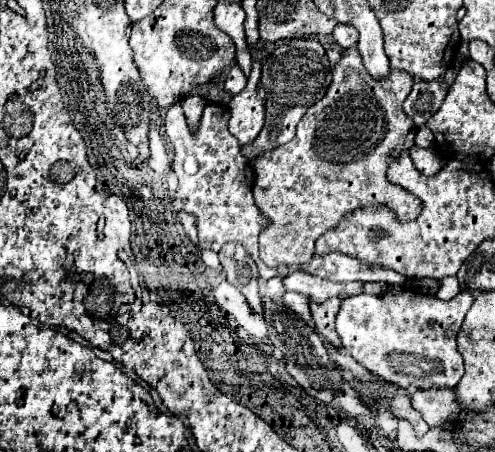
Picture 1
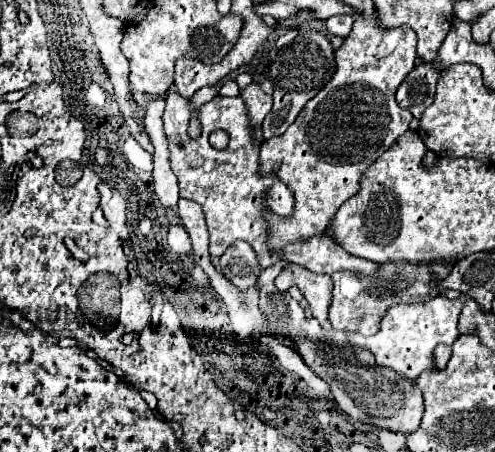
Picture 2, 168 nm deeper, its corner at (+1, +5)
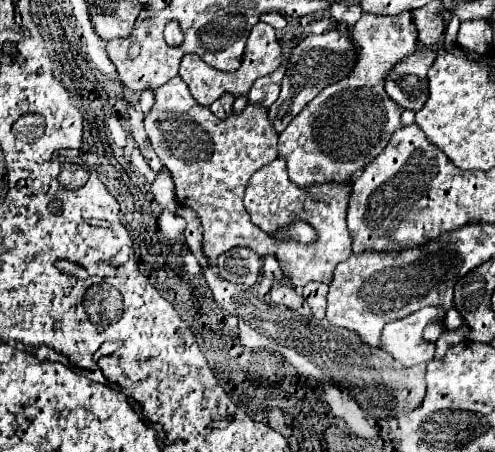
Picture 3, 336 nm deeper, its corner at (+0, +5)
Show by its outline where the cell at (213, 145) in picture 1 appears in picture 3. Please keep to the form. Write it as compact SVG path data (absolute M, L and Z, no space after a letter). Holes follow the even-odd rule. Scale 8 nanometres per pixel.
M180 77L170 79L156 91L156 105L146 115L144 125L148 139L160 161L170 169L176 185L176 197L182 205L192 207L204 227L204 253L210 263L232 247L250 247L256 255L276 255L276 247L288 239L300 245L312 245L316 231L310 223L296 219L276 235L260 231L244 211L244 191L248 179L264 165L276 159L278 133L268 121L268 111L258 105L246 105L242 113L232 113L228 119L212 115L212 111L190 95Z

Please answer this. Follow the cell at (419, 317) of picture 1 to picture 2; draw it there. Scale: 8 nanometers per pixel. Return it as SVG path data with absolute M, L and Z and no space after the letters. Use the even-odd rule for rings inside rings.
M445 295L435 297L427 303L415 305L397 305L387 311L381 321L381 329L373 337L359 337L357 333L347 333L349 339L365 349L369 349L379 365L390 367L400 375L416 380L425 369L435 369L433 365L433 349L441 343L453 345L459 337L457 321L461 313L461 299L447 299Z

